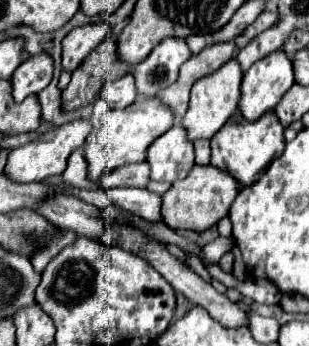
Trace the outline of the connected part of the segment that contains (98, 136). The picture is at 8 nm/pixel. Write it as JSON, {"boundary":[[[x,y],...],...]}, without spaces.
{"boundary":[[[156,98],[136,100],[124,110],[108,110],[100,116],[100,128],[86,138],[86,162],[88,162],[88,180],[98,180],[102,174],[122,168],[126,164],[144,162],[148,146],[162,136],[174,124],[172,112]]]}

